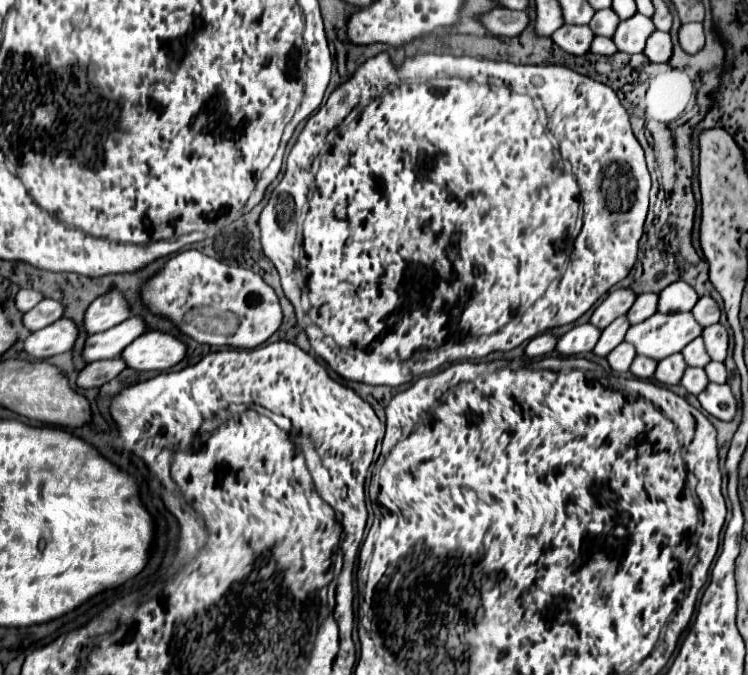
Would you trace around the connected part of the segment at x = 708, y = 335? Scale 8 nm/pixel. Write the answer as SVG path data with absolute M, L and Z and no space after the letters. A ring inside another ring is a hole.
M713 324L713 326L705 328L703 340L705 340L705 348L707 348L711 360L725 362L725 358L729 354L729 330L727 330L727 326Z

